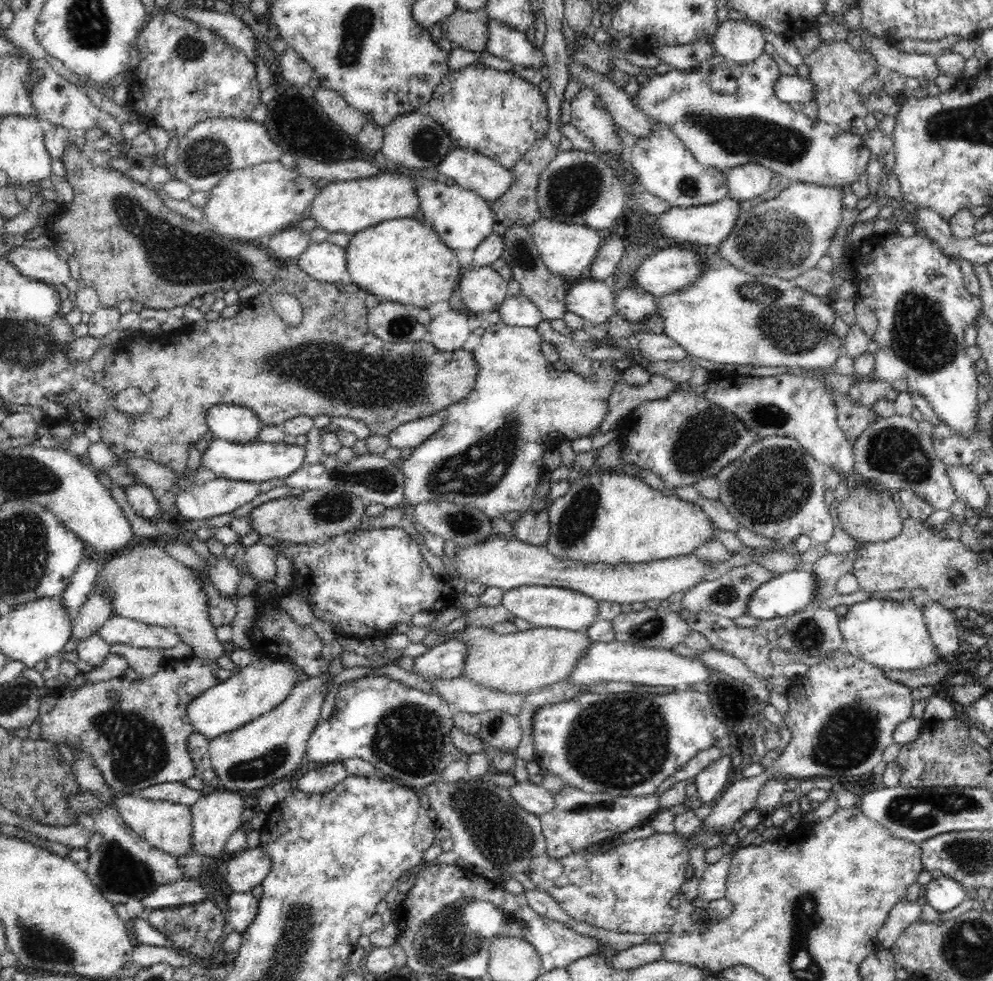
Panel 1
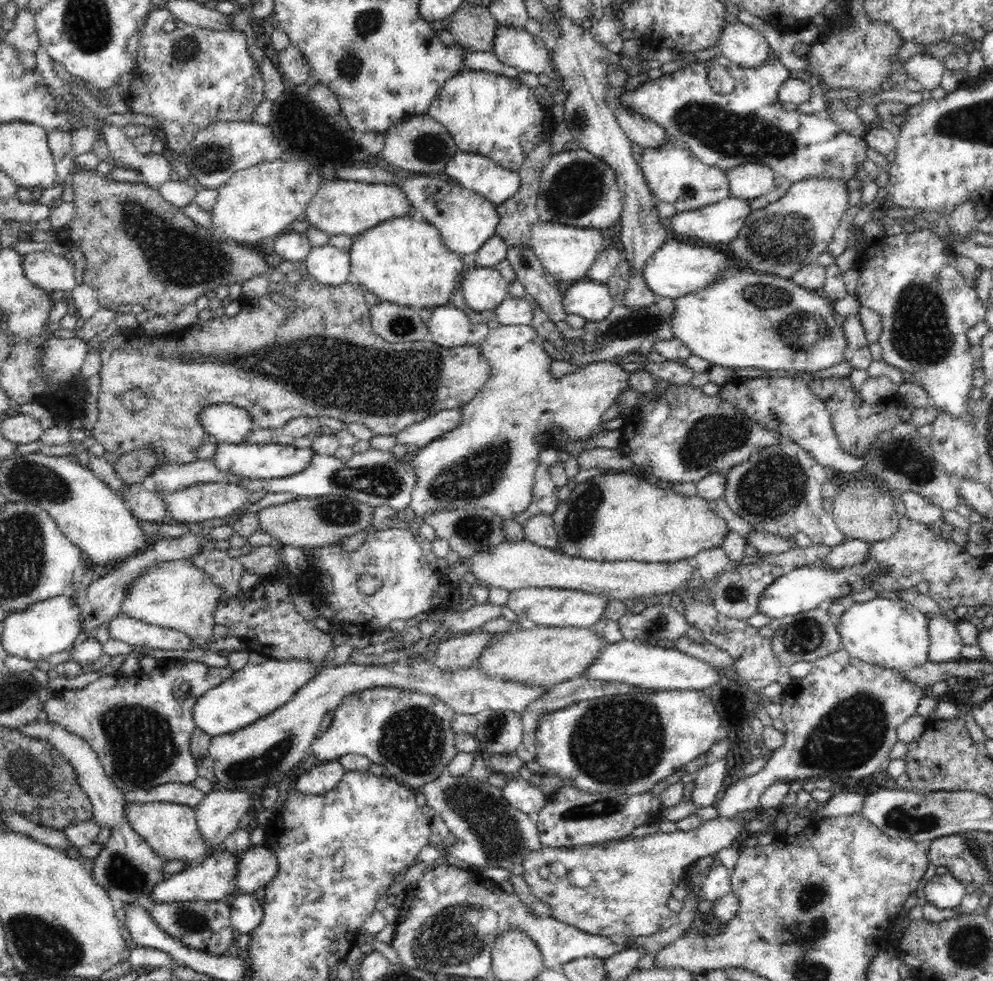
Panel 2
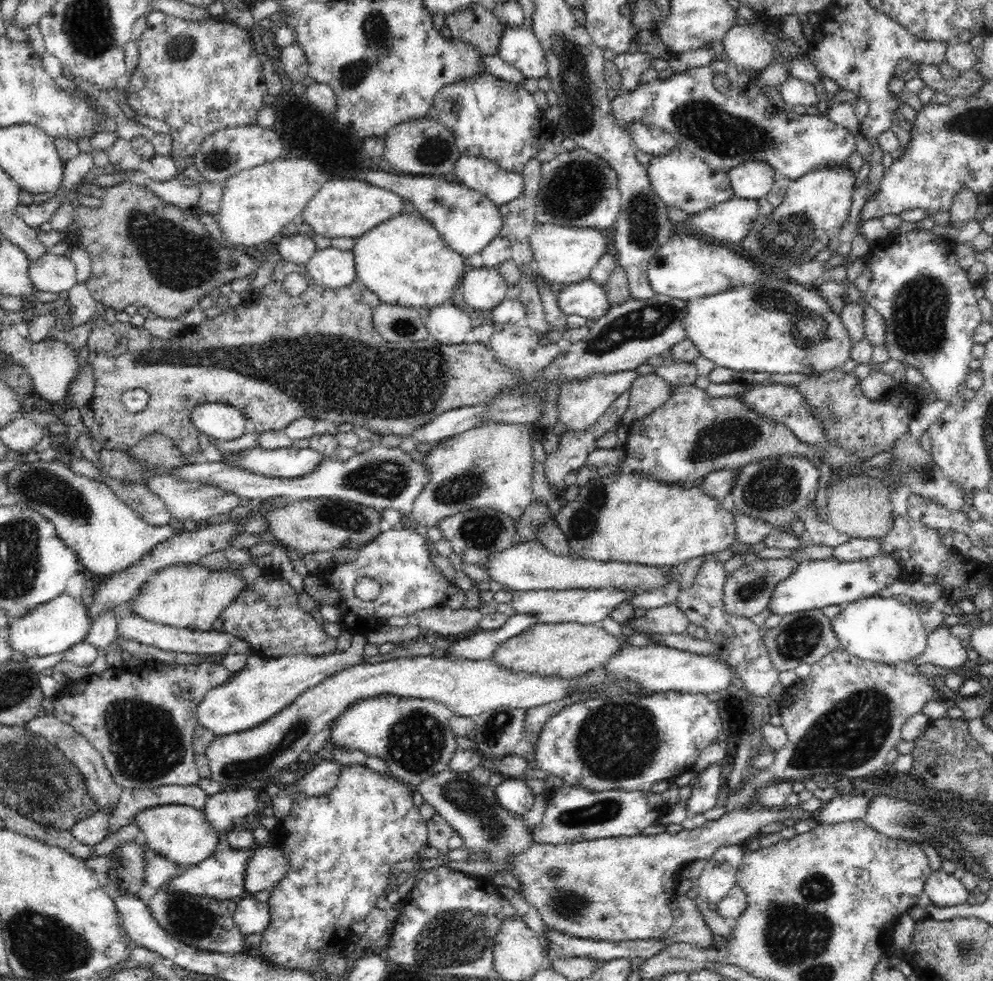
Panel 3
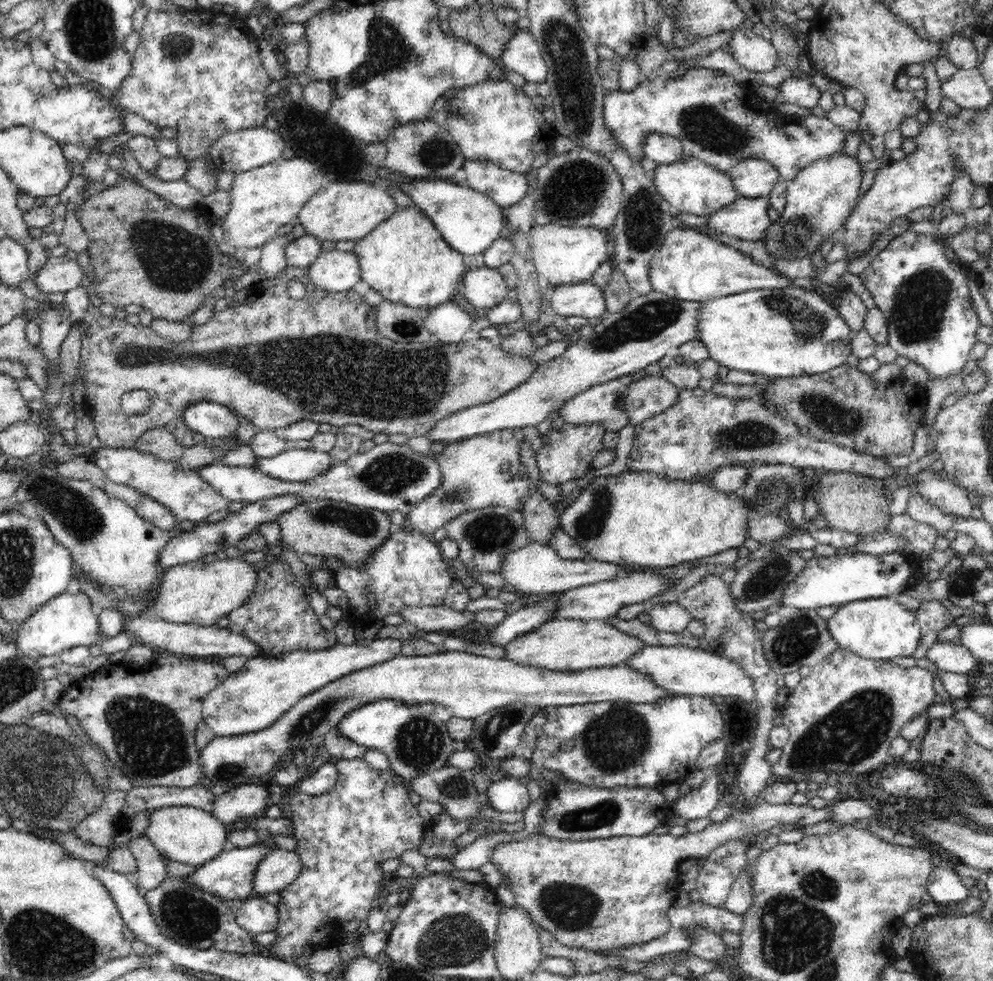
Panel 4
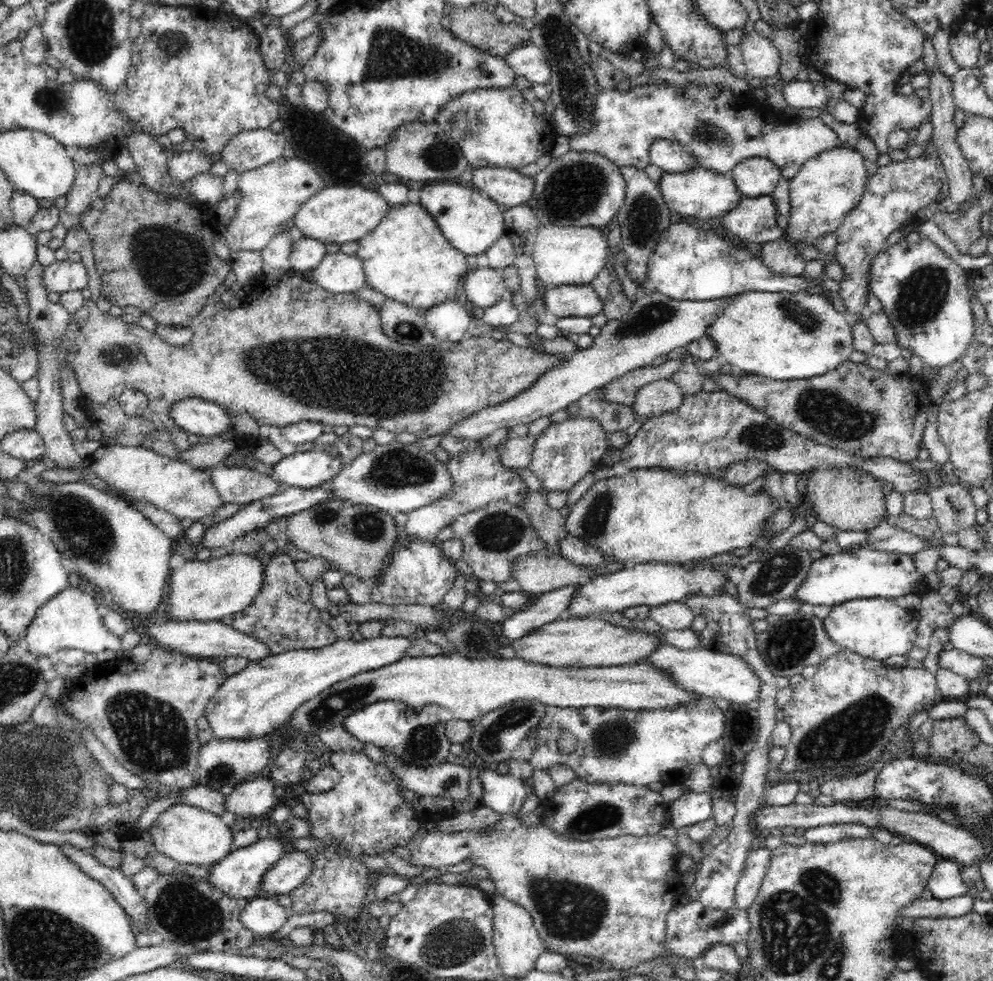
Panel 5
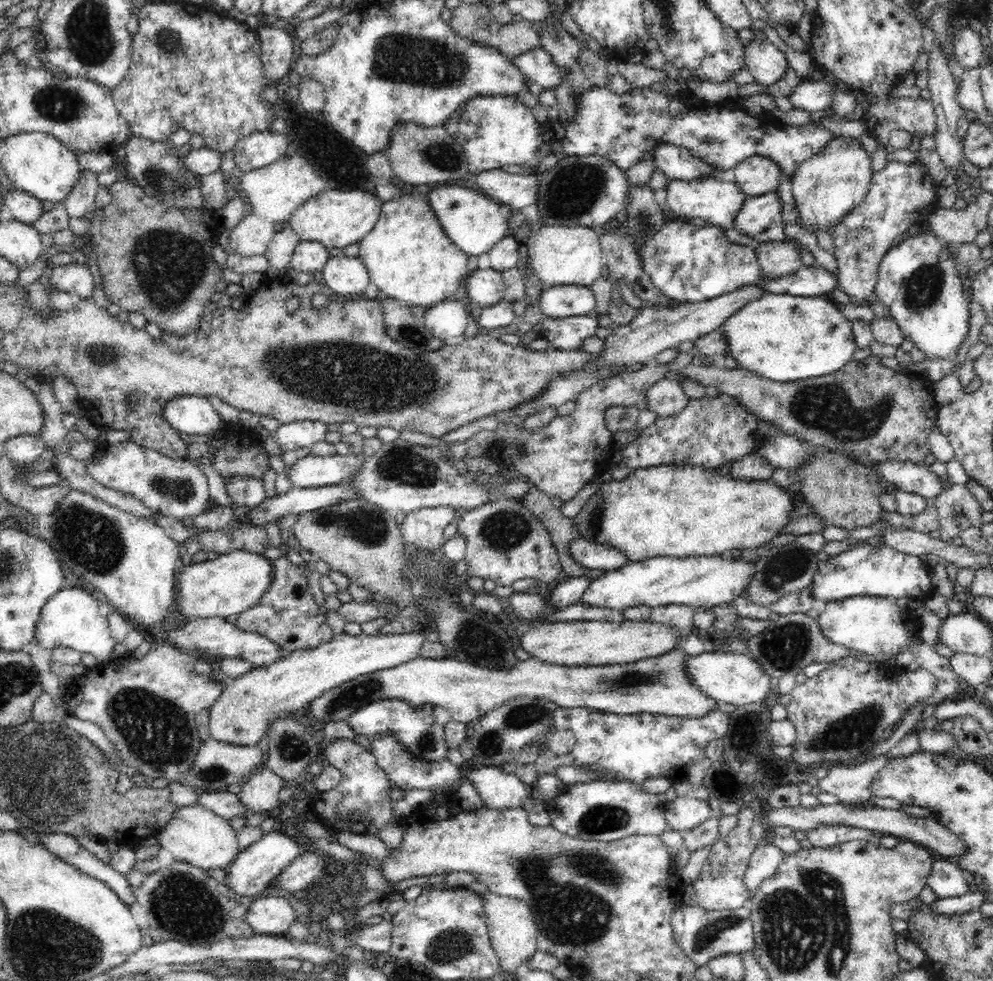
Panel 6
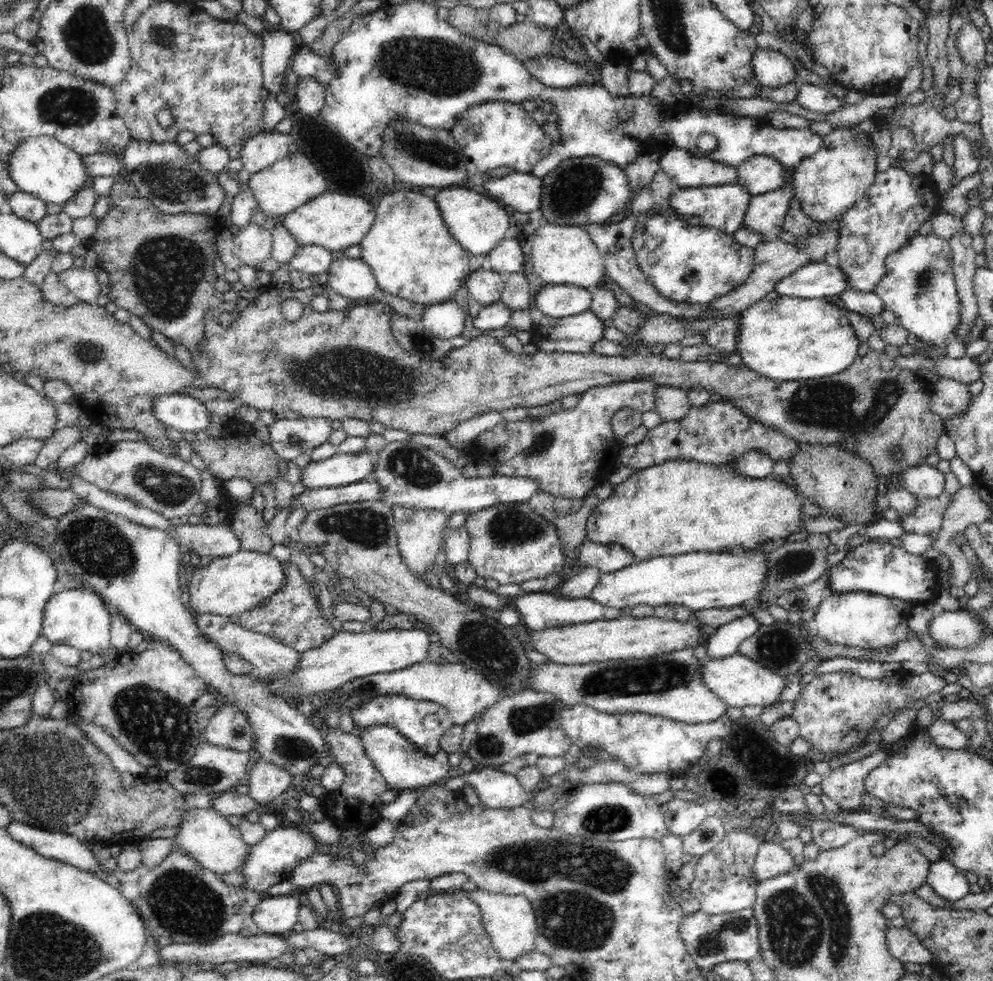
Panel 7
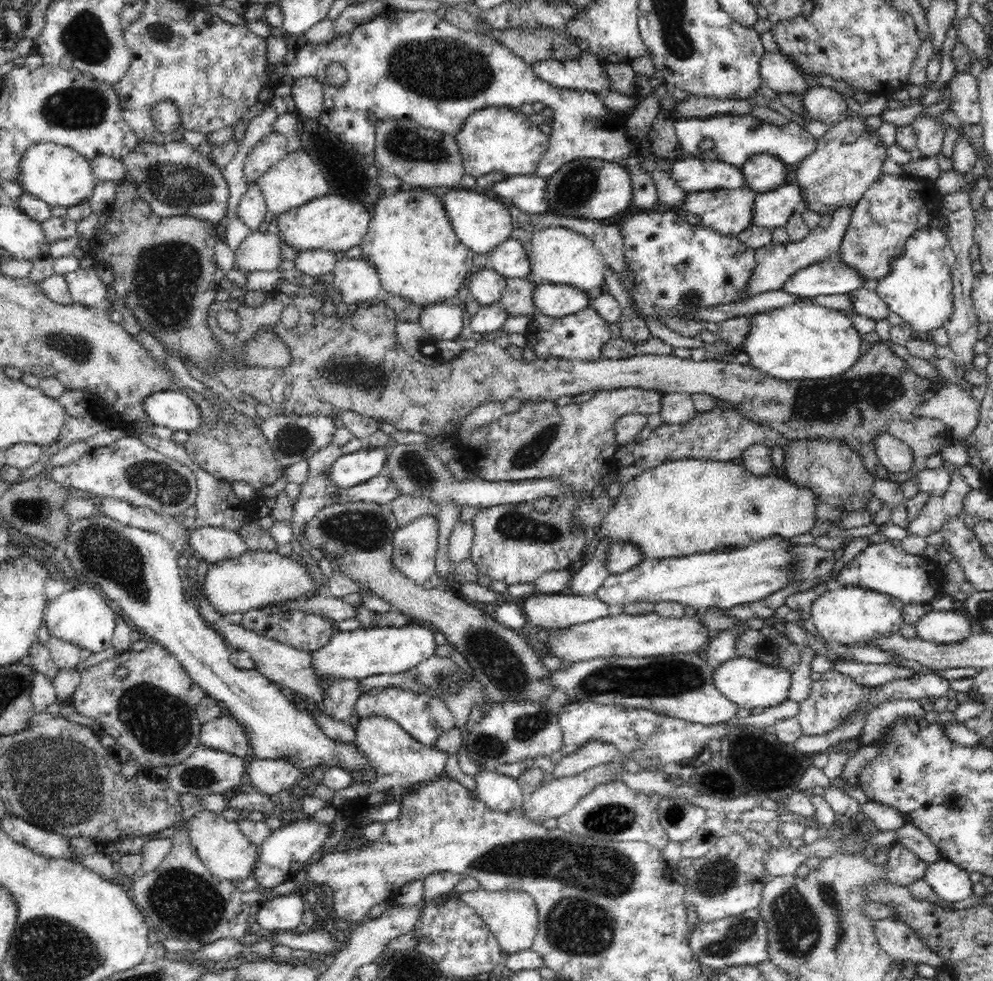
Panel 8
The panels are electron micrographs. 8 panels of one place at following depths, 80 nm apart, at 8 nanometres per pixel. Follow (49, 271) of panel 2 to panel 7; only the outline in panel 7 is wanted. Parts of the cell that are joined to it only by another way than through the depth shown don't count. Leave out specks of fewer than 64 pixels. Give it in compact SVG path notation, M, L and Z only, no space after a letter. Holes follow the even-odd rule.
M69 268L58 273L58 280L64 283L79 301L90 304L103 301L105 288L98 283L96 274L88 268Z

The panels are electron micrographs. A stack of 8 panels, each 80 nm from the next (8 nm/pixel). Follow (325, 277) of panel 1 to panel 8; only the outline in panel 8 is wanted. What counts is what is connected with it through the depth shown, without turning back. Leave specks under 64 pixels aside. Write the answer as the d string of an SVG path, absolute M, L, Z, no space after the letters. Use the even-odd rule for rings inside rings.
M342 257L332 269L332 286L351 308L374 302L383 289L376 269L362 257Z

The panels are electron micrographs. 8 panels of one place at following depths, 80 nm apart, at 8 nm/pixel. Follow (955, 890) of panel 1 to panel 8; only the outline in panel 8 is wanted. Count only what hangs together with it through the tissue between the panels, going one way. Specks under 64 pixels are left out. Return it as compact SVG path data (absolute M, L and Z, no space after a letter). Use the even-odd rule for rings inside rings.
M941 859L927 867L923 879L943 900L960 902L973 896L973 884L968 875L968 871L962 870L948 860Z

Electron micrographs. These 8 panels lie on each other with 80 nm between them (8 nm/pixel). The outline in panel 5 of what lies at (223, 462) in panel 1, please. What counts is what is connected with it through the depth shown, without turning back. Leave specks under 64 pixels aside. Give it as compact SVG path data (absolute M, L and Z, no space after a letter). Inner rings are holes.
M312 448L283 456L275 465L274 478L288 487L314 488L334 480L344 470L345 459Z

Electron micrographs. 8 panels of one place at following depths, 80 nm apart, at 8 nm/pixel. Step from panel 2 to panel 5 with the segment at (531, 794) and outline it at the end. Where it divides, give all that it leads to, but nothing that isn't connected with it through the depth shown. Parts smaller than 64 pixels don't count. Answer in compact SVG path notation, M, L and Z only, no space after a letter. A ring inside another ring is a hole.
M491 765L480 771L478 778L482 783L482 804L500 814L520 810L530 792L529 782L509 773L500 775Z

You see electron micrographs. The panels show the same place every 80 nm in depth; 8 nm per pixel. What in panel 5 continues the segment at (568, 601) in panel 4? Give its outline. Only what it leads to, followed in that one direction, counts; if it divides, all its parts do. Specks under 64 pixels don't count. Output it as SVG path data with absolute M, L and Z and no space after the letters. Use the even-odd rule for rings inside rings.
M656 562L634 563L634 568L625 567L608 576L598 576L584 584L572 596L572 602L564 617L593 618L606 612L620 612L640 604L648 607L668 605L678 600L687 602L690 597L704 597L704 594L714 594L718 588L724 590L726 572L714 572L712 566L694 566L682 568L678 563Z

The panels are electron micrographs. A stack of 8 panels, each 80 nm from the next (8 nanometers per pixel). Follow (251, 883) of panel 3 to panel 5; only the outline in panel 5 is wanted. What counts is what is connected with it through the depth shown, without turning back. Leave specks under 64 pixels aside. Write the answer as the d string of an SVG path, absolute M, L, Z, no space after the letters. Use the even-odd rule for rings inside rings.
M297 850L283 855L264 873L261 884L263 895L289 894L314 872L314 860L310 860L305 852Z

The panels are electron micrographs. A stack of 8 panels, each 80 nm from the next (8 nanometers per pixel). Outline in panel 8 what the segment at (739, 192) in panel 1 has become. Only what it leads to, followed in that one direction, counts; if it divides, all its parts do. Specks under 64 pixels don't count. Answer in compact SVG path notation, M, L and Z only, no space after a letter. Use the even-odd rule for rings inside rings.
M756 154L740 170L745 186L756 193L776 190L786 183L788 176L786 165L770 154Z

